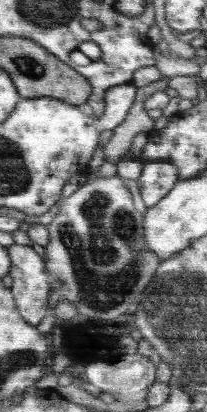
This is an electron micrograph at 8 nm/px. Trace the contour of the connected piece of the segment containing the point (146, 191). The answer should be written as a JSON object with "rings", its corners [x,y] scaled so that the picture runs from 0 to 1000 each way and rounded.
{"rings":[[[720,391],[662,437],[696,495],[725,507],[850,451],[860,405],[802,391]]]}

